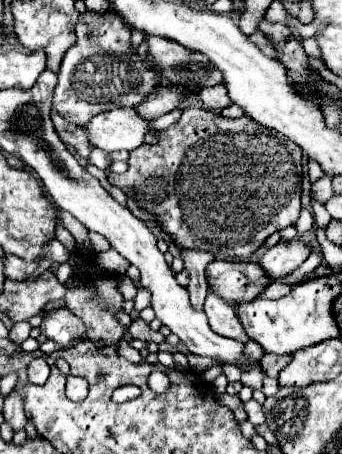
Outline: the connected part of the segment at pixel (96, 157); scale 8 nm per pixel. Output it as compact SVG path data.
M94 148L90 153L90 157L87 159L87 163L95 165L98 168L105 170L114 161L122 161L122 159L128 159L128 151L118 151L118 153L104 153L103 150Z

